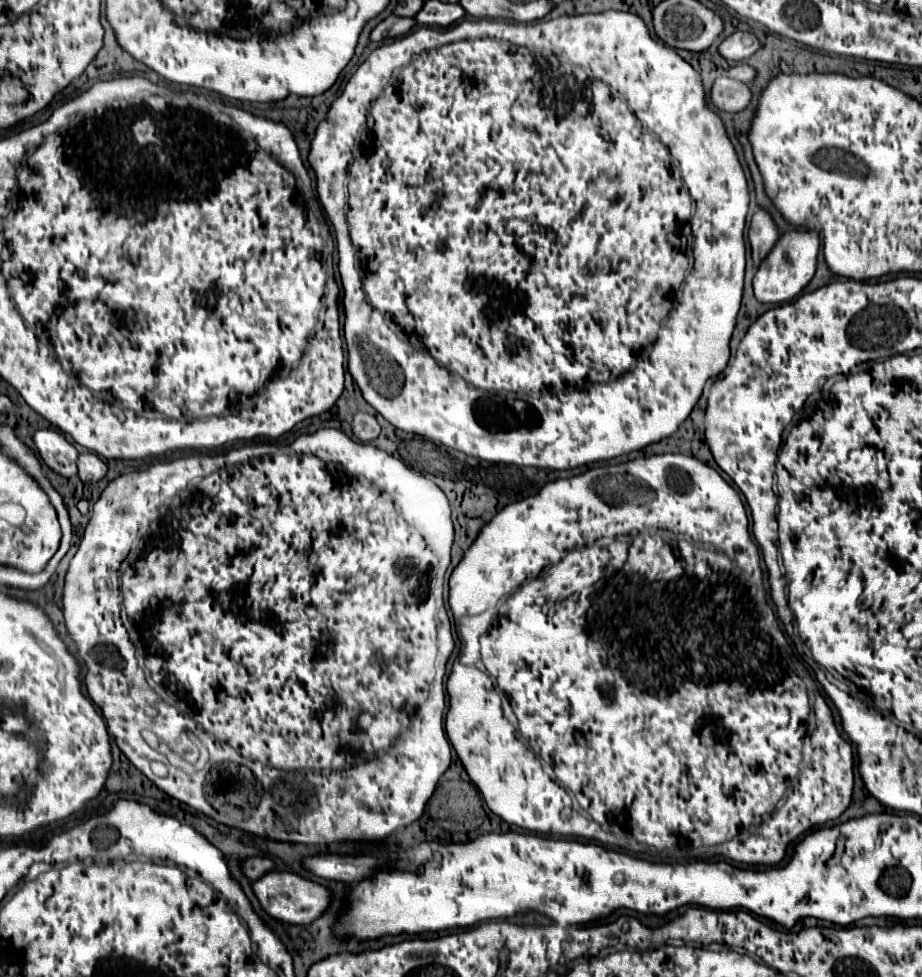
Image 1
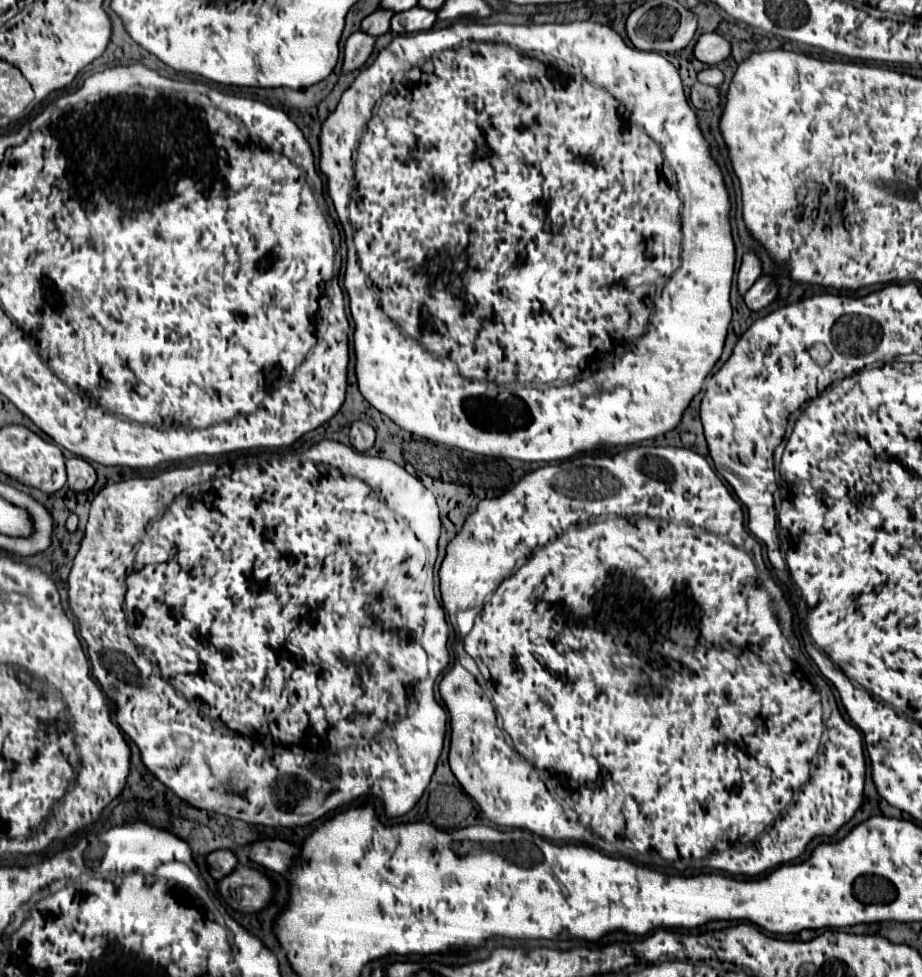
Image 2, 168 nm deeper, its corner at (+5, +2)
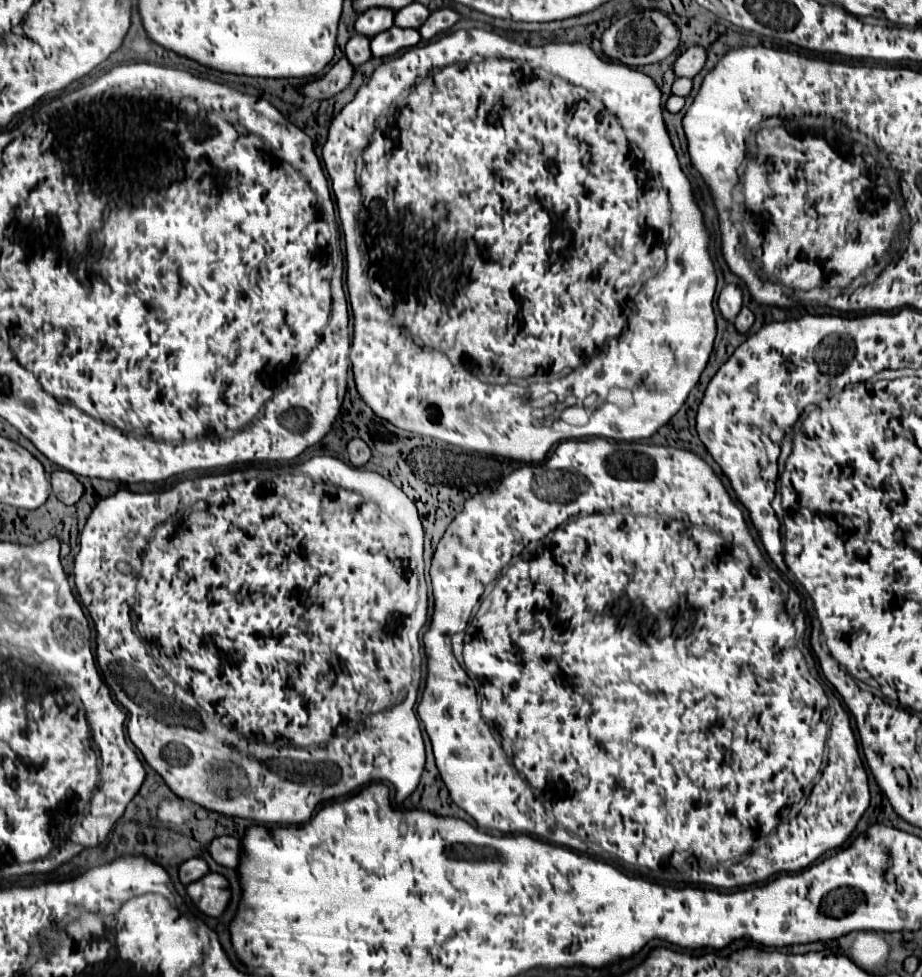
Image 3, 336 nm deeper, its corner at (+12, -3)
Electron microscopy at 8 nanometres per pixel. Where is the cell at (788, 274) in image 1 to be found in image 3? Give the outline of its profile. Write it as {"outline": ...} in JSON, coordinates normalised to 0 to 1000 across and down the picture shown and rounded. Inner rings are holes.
{"outline":[[[804,315],[799,328],[797,328],[797,336],[802,342],[808,342],[812,336],[817,334],[817,319],[812,315]]]}

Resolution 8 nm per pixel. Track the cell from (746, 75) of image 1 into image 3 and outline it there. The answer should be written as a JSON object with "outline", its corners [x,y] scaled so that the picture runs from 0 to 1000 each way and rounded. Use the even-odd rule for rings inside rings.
{"outline":[[[734,80],[728,88],[728,96],[732,98],[745,98],[749,94],[749,82],[747,80]]]}

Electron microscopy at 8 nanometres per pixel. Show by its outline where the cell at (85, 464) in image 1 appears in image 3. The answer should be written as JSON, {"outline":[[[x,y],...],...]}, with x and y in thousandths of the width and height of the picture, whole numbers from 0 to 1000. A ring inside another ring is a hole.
{"outline":[[[60,481],[55,485],[55,499],[57,499],[57,506],[73,518],[84,516],[86,510],[90,508],[88,493],[77,483],[70,483],[70,481]]]}

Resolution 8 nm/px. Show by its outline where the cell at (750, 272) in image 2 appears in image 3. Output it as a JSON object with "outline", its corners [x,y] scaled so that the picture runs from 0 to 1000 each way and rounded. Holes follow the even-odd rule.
{"outline":[[[786,293],[778,305],[778,315],[782,319],[782,323],[791,330],[795,330],[804,317],[804,309],[806,309],[806,303],[804,303],[804,297],[799,293]]]}

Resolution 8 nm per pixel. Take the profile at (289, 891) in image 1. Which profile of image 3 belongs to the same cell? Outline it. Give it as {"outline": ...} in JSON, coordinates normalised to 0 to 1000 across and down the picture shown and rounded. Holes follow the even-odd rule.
{"outline":[[[225,895],[203,907],[203,917],[222,938],[240,938],[248,925],[248,903],[240,895]]]}

